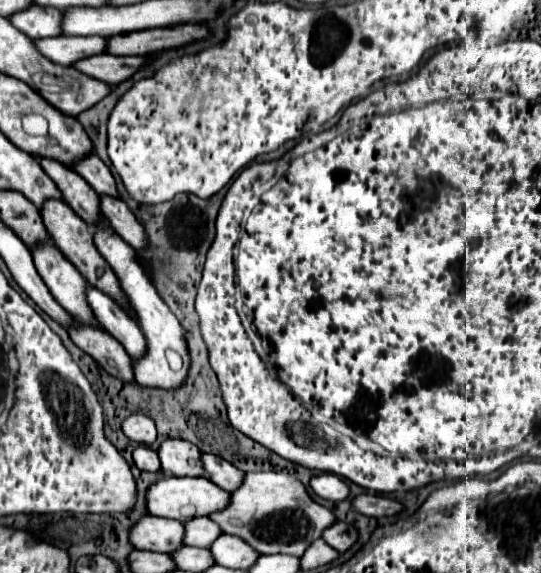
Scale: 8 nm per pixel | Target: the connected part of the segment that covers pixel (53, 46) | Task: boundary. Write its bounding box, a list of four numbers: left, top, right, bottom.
[34,36,104,66]

